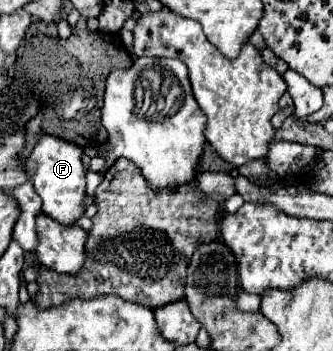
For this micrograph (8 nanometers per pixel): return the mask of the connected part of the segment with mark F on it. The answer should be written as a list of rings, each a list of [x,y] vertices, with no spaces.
[[[41,133],[37,145],[31,151],[31,157],[23,159],[25,171],[35,185],[37,195],[43,201],[43,213],[53,217],[63,225],[75,223],[83,215],[85,199],[85,167],[83,167],[83,149],[71,141],[65,141],[55,135]]]

